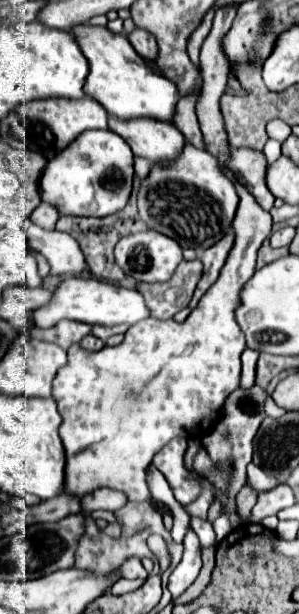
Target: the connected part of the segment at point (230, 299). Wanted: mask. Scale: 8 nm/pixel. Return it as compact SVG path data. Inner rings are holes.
M236 184L236 188L240 196L240 206L232 224L236 244L218 280L184 322L148 318L128 328L126 338L118 346L104 346L98 352L88 352L76 344L68 350L68 364L56 374L52 392L62 416L60 438L66 450L66 492L84 496L106 486L124 492L130 502L152 502L148 472L154 456L172 438L202 440L216 426L228 394L240 386L240 354L246 350L246 338L236 322L236 308L240 306L242 286L254 274L256 254L264 238L272 232L272 216L256 204L254 196L244 186Z

